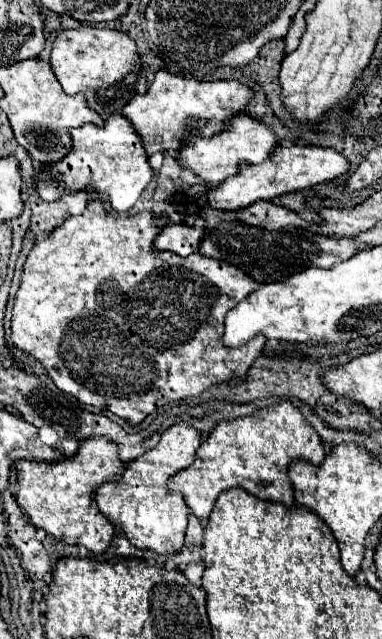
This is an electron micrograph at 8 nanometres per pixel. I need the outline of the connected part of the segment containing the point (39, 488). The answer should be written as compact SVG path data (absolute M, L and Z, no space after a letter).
M95 436L79 444L75 456L55 460L55 462L37 462L37 460L19 460L17 468L17 504L37 528L43 528L53 538L59 538L67 544L83 544L93 554L103 554L113 540L115 526L105 518L95 502L95 490L103 482L119 480L125 464L119 460L115 442L111 438Z

